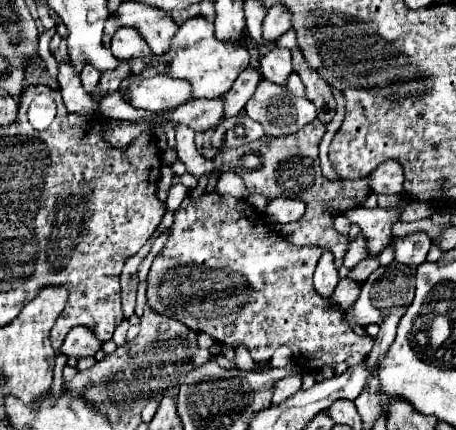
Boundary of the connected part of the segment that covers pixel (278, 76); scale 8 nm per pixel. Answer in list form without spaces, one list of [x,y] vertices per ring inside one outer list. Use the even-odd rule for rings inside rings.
[[[272,49],[272,53],[268,53],[260,59],[260,69],[268,81],[272,81],[276,85],[286,85],[290,73],[292,73],[290,51],[288,49]]]

